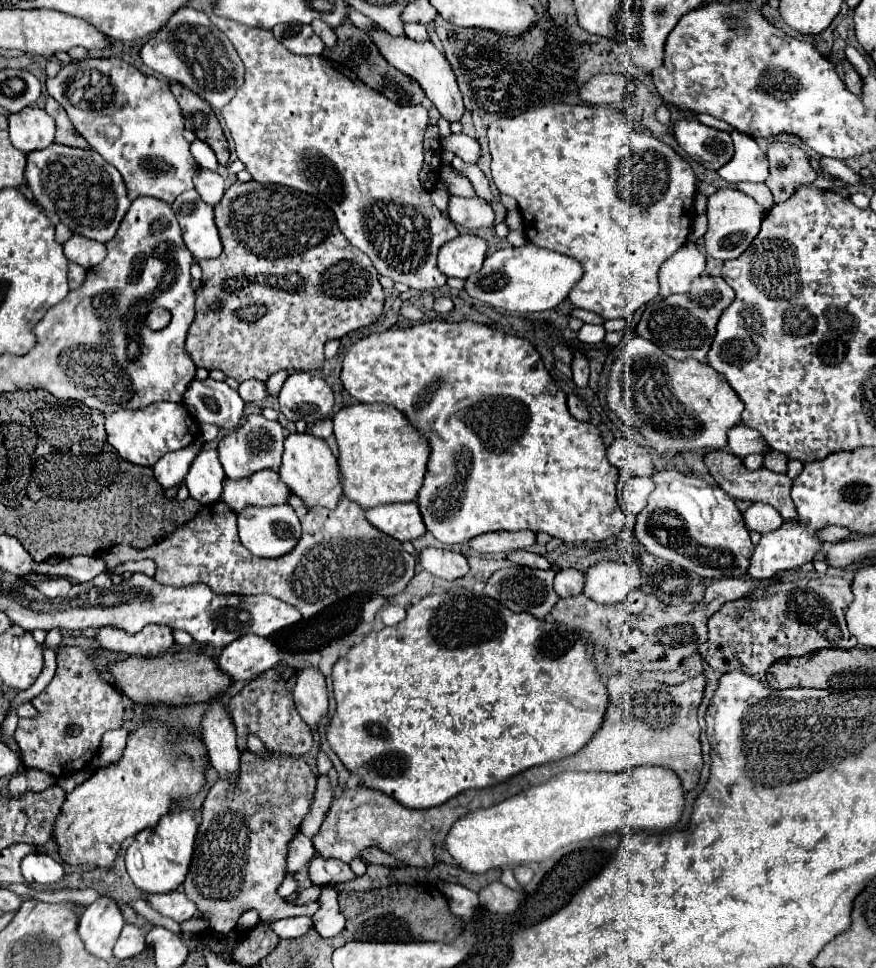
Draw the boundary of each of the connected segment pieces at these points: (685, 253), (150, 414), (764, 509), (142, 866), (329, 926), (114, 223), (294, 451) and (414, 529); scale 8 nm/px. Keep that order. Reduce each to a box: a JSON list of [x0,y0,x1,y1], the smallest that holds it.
[[659,241,705,299],[105,403,199,467],[743,503,784,533],[125,809,199,893],[313,887,345,939],[25,143,131,243],[279,433,343,509],[365,501,425,541]]

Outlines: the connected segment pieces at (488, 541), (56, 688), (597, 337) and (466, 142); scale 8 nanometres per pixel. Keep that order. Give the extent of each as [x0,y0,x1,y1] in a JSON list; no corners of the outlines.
[[469,531,537,553],[15,647,125,776],[579,325,605,345],[441,133,479,163]]

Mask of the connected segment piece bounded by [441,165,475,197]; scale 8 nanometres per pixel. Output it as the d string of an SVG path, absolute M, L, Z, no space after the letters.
M447 165L443 171L441 171L441 179L445 181L447 185L447 191L451 195L463 195L463 197L475 197L475 191L473 191L473 185L455 173L455 169L451 165Z

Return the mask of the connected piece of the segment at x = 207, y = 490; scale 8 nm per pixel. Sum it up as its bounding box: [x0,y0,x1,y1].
[185,449,225,505]

